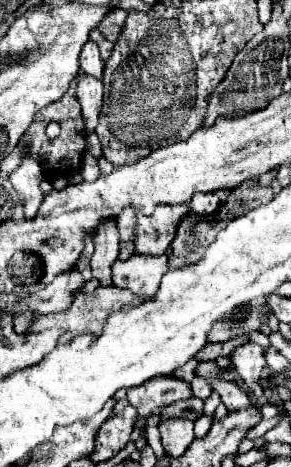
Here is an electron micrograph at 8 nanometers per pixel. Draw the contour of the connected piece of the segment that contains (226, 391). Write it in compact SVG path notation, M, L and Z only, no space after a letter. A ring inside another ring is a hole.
M207 378L207 382L211 384L211 388L215 392L219 392L219 396L221 396L221 400L223 400L223 404L225 404L228 411L247 408L251 404L248 393L241 390L237 384L225 382L225 380L219 380L219 378Z

